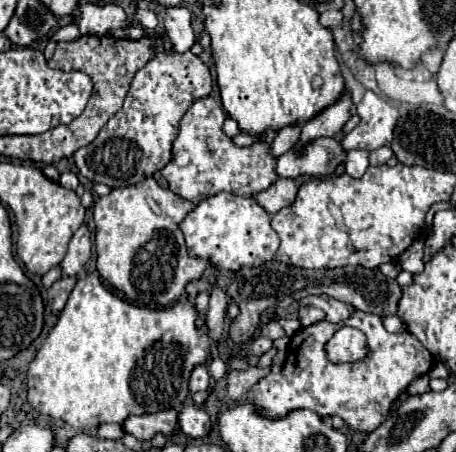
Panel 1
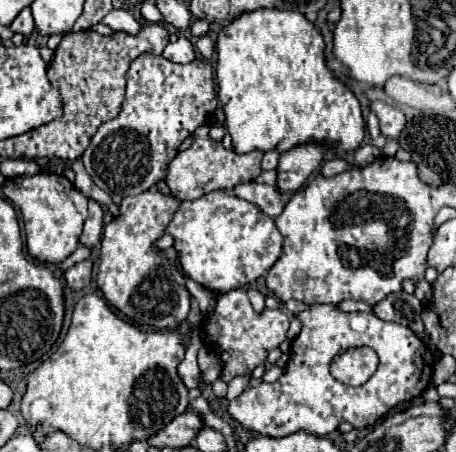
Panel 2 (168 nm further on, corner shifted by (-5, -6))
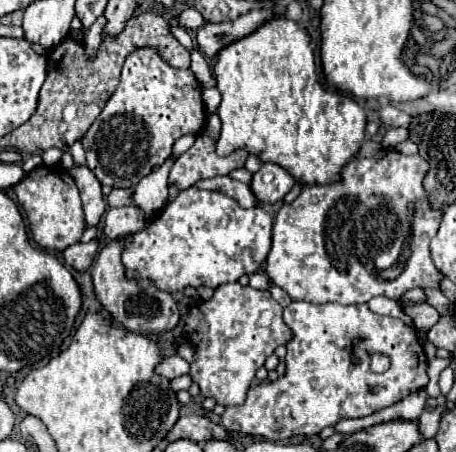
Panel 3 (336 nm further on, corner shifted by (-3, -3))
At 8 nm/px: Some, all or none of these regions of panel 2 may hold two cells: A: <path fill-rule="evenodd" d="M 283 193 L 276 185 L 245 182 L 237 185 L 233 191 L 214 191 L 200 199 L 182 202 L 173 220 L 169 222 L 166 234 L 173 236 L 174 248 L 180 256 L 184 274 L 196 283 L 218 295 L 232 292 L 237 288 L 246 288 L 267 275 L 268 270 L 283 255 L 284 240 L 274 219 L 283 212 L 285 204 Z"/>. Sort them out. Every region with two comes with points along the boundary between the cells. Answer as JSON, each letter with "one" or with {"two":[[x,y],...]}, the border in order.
{"A":{"two":[[230,192],[254,203],[273,219]]}}

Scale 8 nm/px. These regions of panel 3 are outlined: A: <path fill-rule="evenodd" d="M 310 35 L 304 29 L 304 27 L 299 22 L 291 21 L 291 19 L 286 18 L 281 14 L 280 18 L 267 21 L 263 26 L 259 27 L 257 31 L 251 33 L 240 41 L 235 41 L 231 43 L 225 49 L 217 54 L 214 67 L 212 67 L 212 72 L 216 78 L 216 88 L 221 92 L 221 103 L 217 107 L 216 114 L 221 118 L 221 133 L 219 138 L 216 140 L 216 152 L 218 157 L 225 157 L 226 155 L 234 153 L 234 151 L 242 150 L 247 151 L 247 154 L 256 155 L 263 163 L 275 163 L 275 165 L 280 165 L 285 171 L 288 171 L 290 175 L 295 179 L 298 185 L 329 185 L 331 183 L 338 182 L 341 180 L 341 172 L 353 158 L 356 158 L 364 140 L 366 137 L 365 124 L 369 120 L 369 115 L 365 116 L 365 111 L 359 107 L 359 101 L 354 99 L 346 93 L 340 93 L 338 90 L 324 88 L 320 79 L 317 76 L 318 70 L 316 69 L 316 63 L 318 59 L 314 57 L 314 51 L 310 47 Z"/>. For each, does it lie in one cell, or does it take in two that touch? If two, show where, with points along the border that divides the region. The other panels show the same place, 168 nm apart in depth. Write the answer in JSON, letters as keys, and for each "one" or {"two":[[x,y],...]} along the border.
{"A":"one"}

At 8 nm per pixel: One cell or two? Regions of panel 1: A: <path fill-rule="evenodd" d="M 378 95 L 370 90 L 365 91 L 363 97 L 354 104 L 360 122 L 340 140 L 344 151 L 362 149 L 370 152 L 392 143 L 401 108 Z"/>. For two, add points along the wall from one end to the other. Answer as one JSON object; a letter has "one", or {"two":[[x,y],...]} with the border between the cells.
{"A":"one"}

